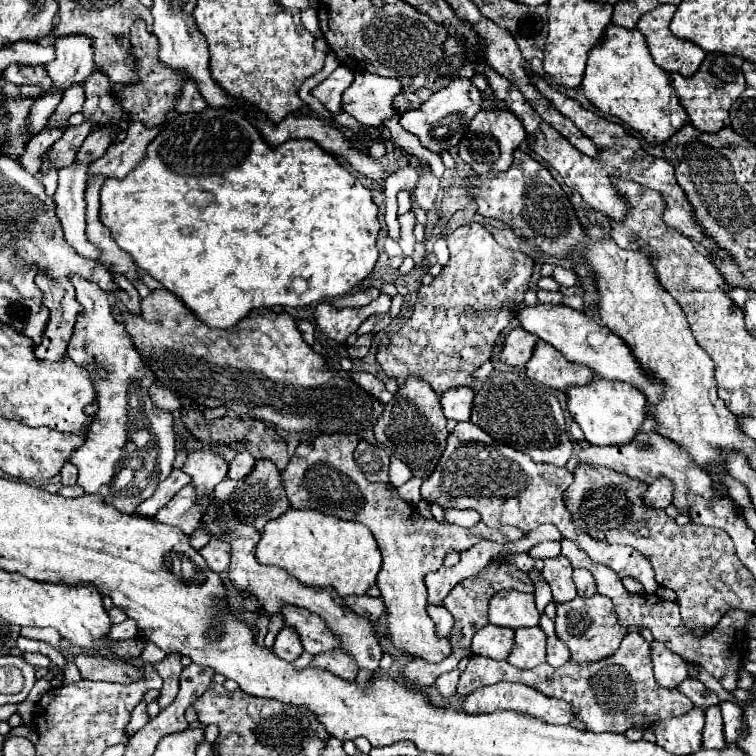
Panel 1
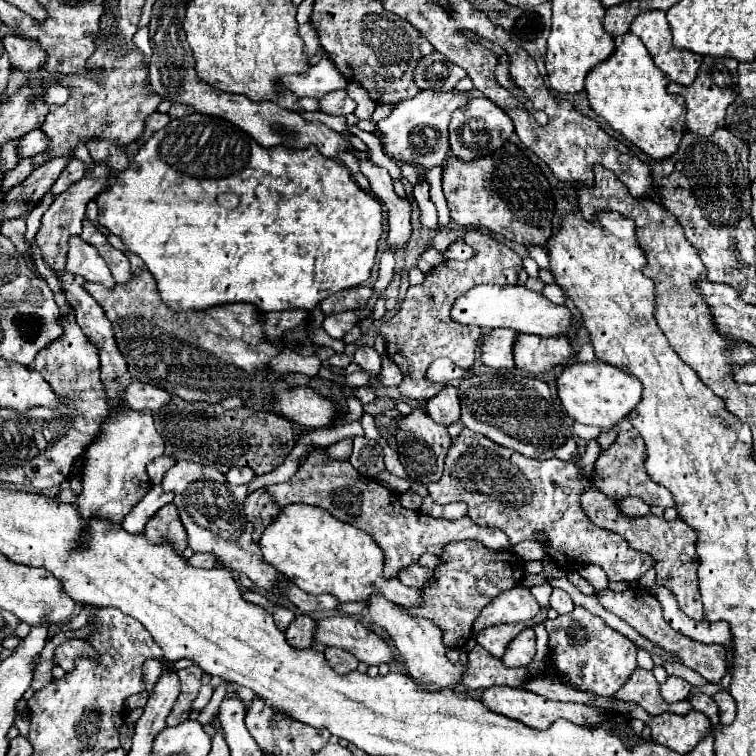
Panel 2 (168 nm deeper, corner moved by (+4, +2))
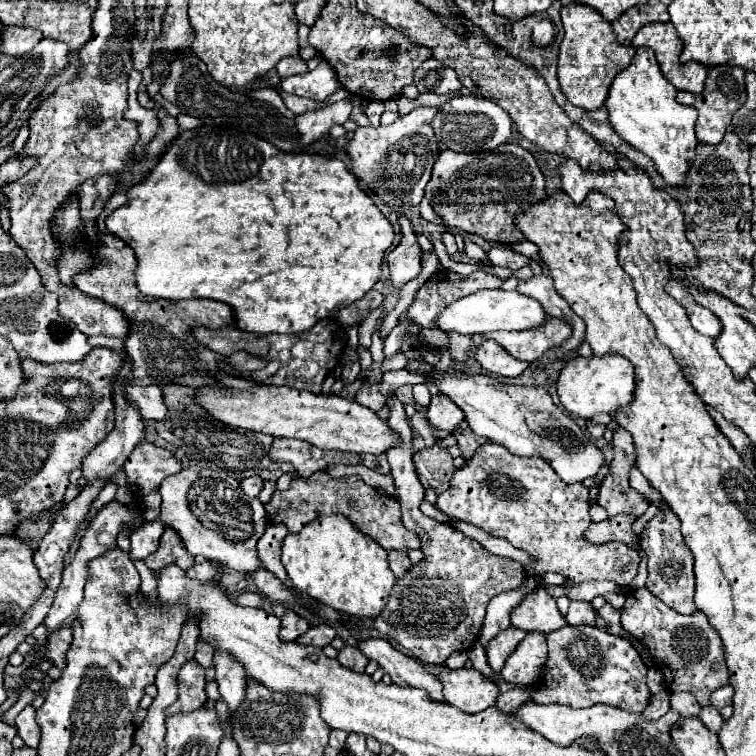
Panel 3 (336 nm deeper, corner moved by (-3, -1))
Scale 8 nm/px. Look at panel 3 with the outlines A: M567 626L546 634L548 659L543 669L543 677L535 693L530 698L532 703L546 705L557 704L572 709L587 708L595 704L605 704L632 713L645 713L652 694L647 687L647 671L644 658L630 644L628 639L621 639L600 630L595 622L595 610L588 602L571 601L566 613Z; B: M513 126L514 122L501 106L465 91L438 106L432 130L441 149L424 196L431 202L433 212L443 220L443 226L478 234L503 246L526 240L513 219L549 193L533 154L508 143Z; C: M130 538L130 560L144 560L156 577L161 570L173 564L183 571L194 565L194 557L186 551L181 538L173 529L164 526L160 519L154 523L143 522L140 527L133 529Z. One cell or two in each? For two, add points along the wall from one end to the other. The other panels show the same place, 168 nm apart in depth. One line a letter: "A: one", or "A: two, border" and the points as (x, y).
A: two, border (567, 625), (590, 624), (595, 626)
B: two, border (507, 143), (502, 143), (493, 149), (484, 151), (465, 152), (441, 148)
C: two, border (165, 526), (160, 535), (158, 546), (144, 561)

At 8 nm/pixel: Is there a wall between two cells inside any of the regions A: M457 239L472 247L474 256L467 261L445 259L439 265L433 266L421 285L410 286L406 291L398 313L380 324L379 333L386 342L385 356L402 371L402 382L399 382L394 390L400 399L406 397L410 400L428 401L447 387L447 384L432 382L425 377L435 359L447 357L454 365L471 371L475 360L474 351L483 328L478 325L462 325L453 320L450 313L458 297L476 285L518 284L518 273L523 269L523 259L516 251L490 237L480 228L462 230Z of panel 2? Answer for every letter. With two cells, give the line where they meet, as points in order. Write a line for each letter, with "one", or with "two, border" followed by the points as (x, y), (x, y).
A: one

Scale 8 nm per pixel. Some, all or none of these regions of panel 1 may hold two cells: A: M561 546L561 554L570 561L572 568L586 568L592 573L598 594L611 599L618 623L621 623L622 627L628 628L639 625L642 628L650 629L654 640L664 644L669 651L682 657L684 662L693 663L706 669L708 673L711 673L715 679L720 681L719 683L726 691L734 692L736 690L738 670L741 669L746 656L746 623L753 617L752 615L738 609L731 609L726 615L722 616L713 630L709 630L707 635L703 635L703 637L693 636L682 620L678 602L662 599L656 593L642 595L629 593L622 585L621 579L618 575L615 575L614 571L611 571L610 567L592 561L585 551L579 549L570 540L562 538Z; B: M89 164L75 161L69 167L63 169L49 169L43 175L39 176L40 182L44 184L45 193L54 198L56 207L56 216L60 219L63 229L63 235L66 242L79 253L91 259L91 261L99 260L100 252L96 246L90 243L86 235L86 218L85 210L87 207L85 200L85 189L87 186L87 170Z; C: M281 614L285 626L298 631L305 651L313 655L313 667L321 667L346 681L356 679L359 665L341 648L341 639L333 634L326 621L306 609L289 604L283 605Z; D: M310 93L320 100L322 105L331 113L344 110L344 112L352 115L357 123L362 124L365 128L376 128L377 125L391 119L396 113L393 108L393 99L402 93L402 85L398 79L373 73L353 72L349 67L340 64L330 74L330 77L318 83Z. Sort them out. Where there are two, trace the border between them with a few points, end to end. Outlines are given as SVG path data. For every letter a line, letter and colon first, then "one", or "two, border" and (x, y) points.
A: one
B: two, border (57, 170), (58, 181), (52, 195), (53, 197)
C: two, border (340, 648), (320, 652), (313, 656)
D: two, border (355, 72), (352, 81), (341, 94), (340, 106), (343, 109)

